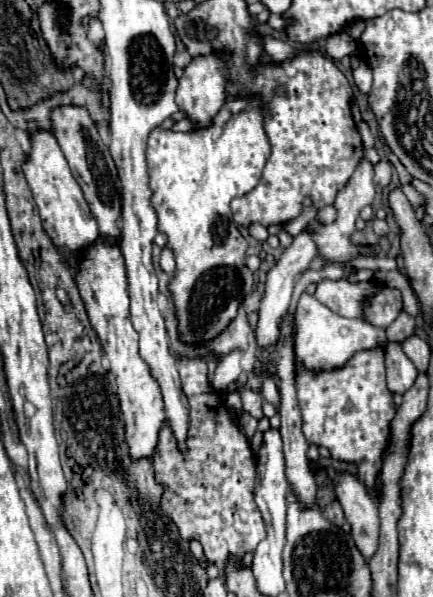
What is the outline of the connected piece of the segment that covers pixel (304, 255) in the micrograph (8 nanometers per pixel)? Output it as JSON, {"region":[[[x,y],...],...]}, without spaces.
{"region":[[[302,231],[300,235],[294,237],[292,245],[282,253],[282,257],[278,259],[278,263],[268,271],[268,277],[266,277],[266,285],[264,285],[264,295],[262,295],[262,301],[260,301],[260,319],[258,319],[258,329],[256,329],[256,335],[258,335],[258,345],[264,347],[264,349],[270,349],[280,331],[278,331],[278,325],[280,321],[284,319],[284,315],[288,313],[288,307],[290,307],[290,297],[292,297],[292,289],[294,285],[298,283],[298,279],[302,277],[302,273],[310,267],[312,259],[318,255],[318,245],[314,243],[312,239],[312,231]]]}

